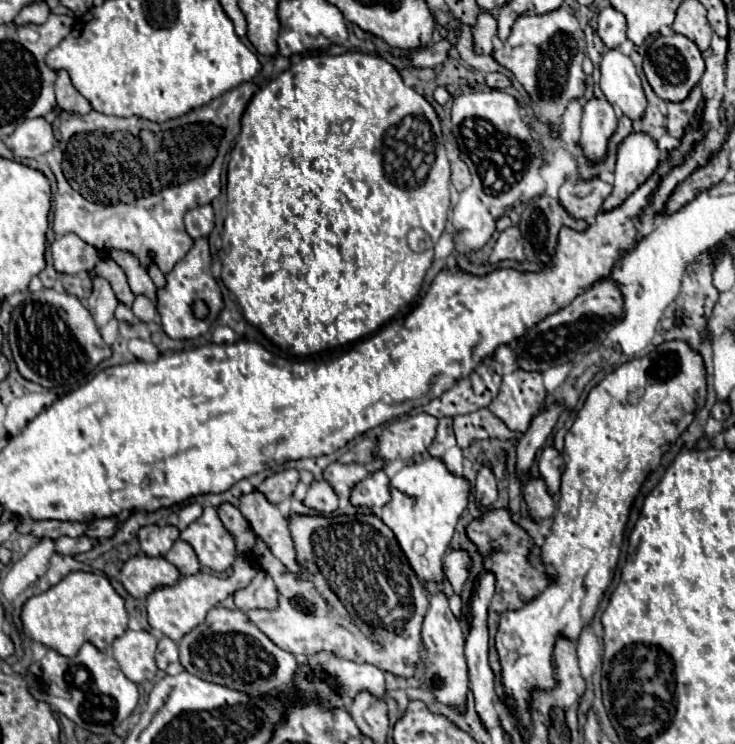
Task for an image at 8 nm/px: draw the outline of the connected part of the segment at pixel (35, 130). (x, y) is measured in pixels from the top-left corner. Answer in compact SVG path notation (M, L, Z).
M26 119L6 141L18 159L36 159L54 147L52 127L42 119Z

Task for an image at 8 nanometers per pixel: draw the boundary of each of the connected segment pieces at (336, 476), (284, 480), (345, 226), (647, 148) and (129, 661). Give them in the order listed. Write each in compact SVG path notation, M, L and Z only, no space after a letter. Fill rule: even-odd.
M330 463L324 469L324 481L330 483L330 487L336 491L338 497L348 497L352 485L362 481L366 475L368 471L364 469L364 465L358 465L358 463L350 463L350 465Z
M286 469L286 471L280 471L280 473L274 473L270 475L268 479L264 479L260 485L258 485L258 491L274 505L282 503L284 499L290 499L296 485L300 481L300 475L296 469Z
M350 51L344 55L336 55L336 57L332 57L332 55L304 57L296 63L292 63L284 73L280 73L276 79L272 79L266 87L262 87L246 107L246 113L242 117L242 133L230 155L228 187L226 187L228 217L224 221L221 233L222 248L218 251L218 257L222 261L222 283L230 289L230 293L236 295L246 321L250 325L254 325L256 329L260 329L274 345L286 349L290 355L306 357L312 353L320 353L326 349L354 343L354 341L378 331L380 325L388 323L406 303L409 304L422 289L424 275L432 265L434 251L432 249L422 251L422 253L410 251L410 247L406 243L406 235L410 229L422 227L424 231L430 233L432 241L436 243L446 227L446 217L448 217L448 209L450 209L450 191L448 191L450 183L440 181L442 175L448 175L448 159L446 159L446 153L442 151L444 147L442 147L440 139L442 139L440 121L438 121L432 105L422 95L418 95L412 87L406 87L400 73L388 61L384 61L376 55L370 55L370 53ZM414 117L418 117L422 123L426 123L430 127L430 133L436 141L434 149L430 149L428 139L424 139L424 137L420 139ZM348 119L350 119L350 131L344 133L342 125ZM390 127L398 127L398 129L390 131L390 135L394 135L394 137L390 139L390 145L388 145L388 137L384 143L384 135ZM410 169L416 171L416 177L420 183L414 183L416 187L412 189L412 195L408 195L410 199L398 199L398 185L390 183L390 181L402 181L402 175L410 173Z
M634 133L624 139L624 143L618 149L618 159L616 159L616 171L614 171L614 189L604 201L602 209L612 211L612 207L620 207L640 183L648 181L648 175L656 171L660 151L658 145L644 133Z
M126 631L112 643L112 657L120 663L130 681L146 681L156 675L156 639L148 631Z

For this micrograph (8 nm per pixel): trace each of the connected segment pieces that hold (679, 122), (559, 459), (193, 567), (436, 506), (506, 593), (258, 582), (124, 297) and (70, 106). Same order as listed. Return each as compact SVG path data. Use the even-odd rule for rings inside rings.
M694 87L694 91L688 95L686 101L682 103L668 103L668 133L676 139L680 139L680 135L684 135L684 131L688 129L688 123L692 123L692 119L696 119L696 111L702 103L702 93L700 87Z
M546 447L540 453L538 469L540 469L540 477L544 479L544 483L548 487L548 493L556 495L560 491L560 477L562 477L562 471L564 471L564 457L554 447Z
M178 539L178 541L174 543L174 547L166 553L164 559L168 559L172 565L176 565L176 567L182 571L182 575L196 575L196 573L202 571L202 565L200 565L200 561L196 559L196 553L194 553L192 547L190 547L188 543L184 543L182 539Z
M424 459L402 467L392 481L392 499L382 507L382 521L394 531L410 567L422 583L444 581L444 553L452 541L458 517L468 505L470 485L466 479L452 475L442 461Z
M506 509L500 511L488 511L484 513L482 519L472 521L468 527L468 537L478 545L478 549L486 555L484 567L496 573L496 593L490 605L490 615L488 615L488 627L490 627L490 665L492 671L496 673L496 691L500 697L504 697L502 691L502 683L500 683L500 665L498 665L498 653L494 649L494 635L498 629L498 617L504 609L518 609L524 603L530 601L530 595L538 595L542 589L546 589L550 585L550 577L538 569L534 569L532 565L528 565L528 551L532 547L532 539L518 527L512 523L510 513ZM492 549L498 549L498 553L490 555Z
M256 573L252 583L240 591L234 593L234 603L242 611L250 609L276 609L278 603L278 591L276 583L266 573Z
M102 257L102 259L96 263L96 267L90 271L90 277L104 277L104 279L112 285L112 289L114 289L114 293L116 293L116 299L118 299L120 303L124 303L126 307L132 307L136 295L134 295L134 293L130 291L130 287L128 287L128 279L126 279L124 269L122 269L114 259Z
M58 71L58 79L56 79L56 111L64 113L64 111L76 111L78 115L86 115L88 111L92 111L90 103L72 87L70 77L66 71Z

